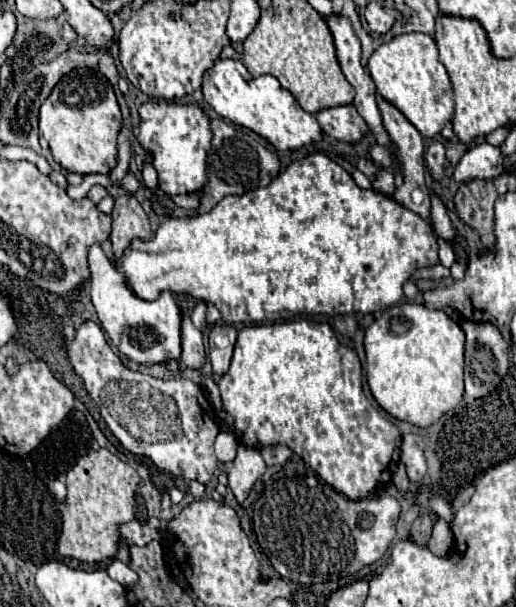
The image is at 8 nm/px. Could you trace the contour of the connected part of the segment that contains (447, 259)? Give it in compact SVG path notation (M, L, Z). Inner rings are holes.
M437 236L437 244L439 244L439 260L441 260L443 266L449 268L455 262L455 254L453 254L451 246L443 238L439 238L439 236Z

